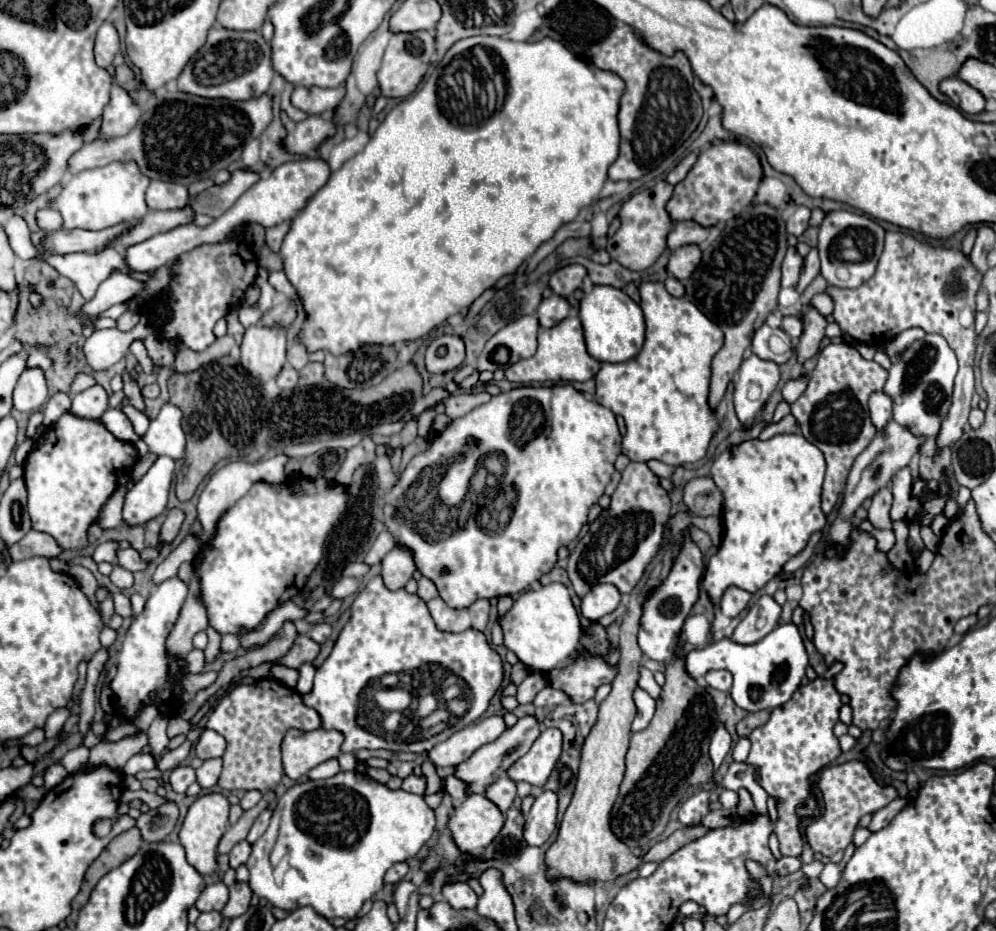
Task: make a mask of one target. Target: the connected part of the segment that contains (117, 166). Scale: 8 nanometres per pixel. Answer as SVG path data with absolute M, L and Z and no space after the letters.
M108 163L104 167L88 169L70 179L62 187L62 193L52 203L52 209L62 213L64 229L86 229L86 231L102 231L104 227L112 227L112 223L128 223L132 219L140 219L148 213L144 193L148 189L150 179L138 171L136 163Z

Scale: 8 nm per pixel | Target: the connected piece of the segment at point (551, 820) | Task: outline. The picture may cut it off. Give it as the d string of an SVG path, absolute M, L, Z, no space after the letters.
M554 791L538 793L530 813L526 815L524 825L524 839L528 845L542 845L550 839L556 829L556 813L558 813L558 799Z

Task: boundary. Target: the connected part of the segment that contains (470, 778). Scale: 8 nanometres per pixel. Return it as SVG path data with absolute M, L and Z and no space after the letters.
M526 715L526 717L520 717L518 723L510 729L506 729L496 741L480 747L470 759L466 759L464 763L460 763L456 769L454 769L454 775L466 785L466 795L474 795L474 793L484 793L488 789L488 785L492 785L498 777L506 775L508 767L512 767L512 763L516 763L516 759L524 757L532 743L538 739L540 735L540 723L534 715Z

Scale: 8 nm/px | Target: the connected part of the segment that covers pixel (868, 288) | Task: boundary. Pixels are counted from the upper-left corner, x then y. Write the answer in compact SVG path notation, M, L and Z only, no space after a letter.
M886 233L884 253L878 261L876 273L870 281L856 289L828 287L828 295L834 301L834 319L844 333L852 339L868 345L884 345L890 337L908 327L922 327L926 333L942 335L956 351L960 371L954 381L952 407L938 433L938 445L950 445L962 435L962 427L968 421L970 399L974 395L974 321L968 325L962 321L968 309L974 311L976 291L980 287L980 273L972 267L970 259L962 251L936 249L904 233Z

